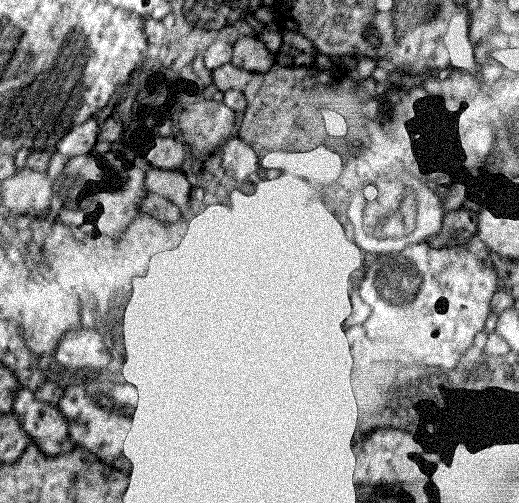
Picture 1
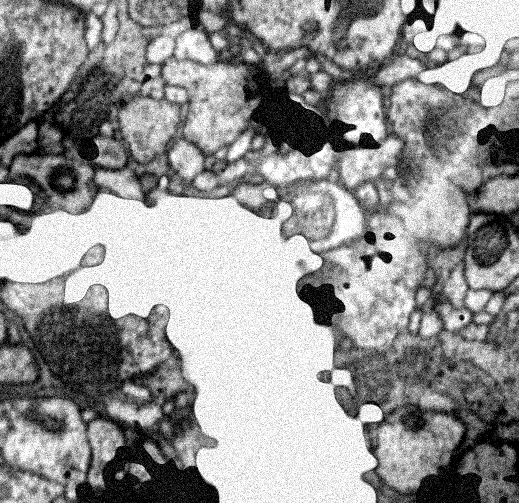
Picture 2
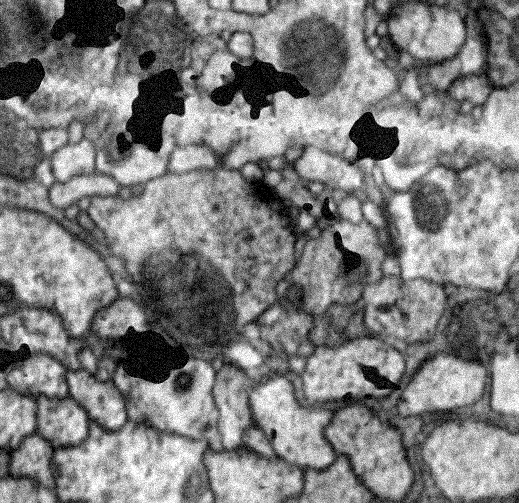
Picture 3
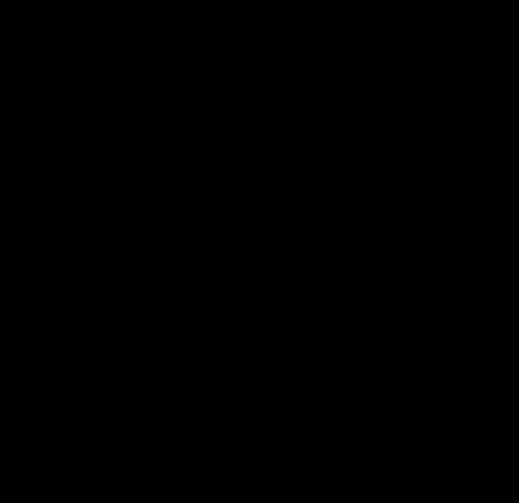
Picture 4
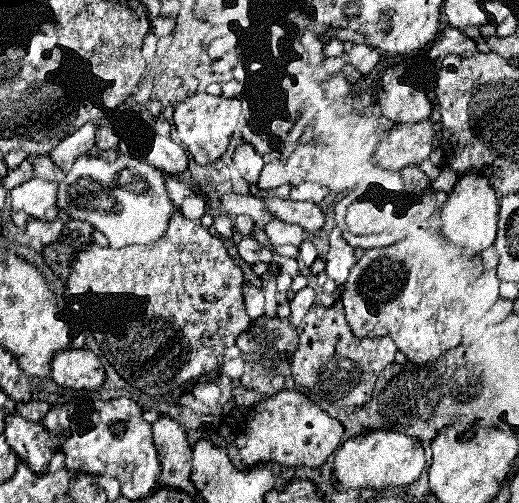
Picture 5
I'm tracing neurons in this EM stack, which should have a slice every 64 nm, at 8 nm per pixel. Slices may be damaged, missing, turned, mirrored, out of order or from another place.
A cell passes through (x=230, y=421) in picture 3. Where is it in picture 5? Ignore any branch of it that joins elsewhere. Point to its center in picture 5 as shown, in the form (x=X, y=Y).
(x=175, y=453)

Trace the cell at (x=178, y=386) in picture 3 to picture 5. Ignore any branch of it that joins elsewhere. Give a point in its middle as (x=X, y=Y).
(x=102, y=438)

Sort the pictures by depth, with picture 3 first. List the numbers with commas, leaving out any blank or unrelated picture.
3, 1, 2, 5

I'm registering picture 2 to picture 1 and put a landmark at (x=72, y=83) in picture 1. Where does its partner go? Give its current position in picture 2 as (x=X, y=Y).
(x=14, y=82)

